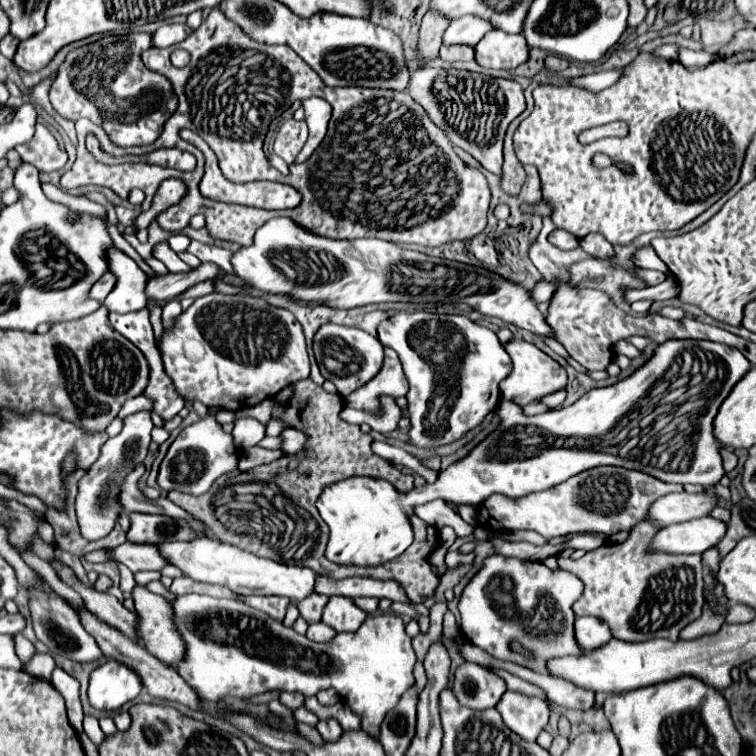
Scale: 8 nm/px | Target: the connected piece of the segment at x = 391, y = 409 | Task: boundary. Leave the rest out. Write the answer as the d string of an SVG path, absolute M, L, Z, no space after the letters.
M382 395L380 397L380 405L384 409L384 413L380 417L372 417L370 413L360 413L364 417L364 423L368 423L372 427L372 431L378 431L378 433L390 433L398 427L398 421L402 417L402 411L400 407L396 405L396 401L388 395Z

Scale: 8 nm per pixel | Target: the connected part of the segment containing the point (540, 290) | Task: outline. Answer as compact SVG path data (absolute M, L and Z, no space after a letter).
M540 281L540 285L536 285L536 289L534 289L534 293L532 293L532 299L534 299L536 303L548 303L548 301L552 299L554 291L556 291L556 285L550 285L550 283L546 283L546 281Z

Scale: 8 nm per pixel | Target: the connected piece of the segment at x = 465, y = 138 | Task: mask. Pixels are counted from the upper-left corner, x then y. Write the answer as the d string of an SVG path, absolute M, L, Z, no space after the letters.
M420 67L412 73L408 93L424 107L430 119L440 125L450 141L468 151L484 169L502 175L502 141L508 125L526 109L522 87L512 79L484 77L480 73L460 69Z

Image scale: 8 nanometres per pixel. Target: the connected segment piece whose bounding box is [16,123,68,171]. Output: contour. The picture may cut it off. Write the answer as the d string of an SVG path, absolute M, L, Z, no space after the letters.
M36 123L34 137L24 145L16 145L16 151L22 161L32 163L38 171L60 171L68 161L66 151L58 147L56 139L42 123Z

